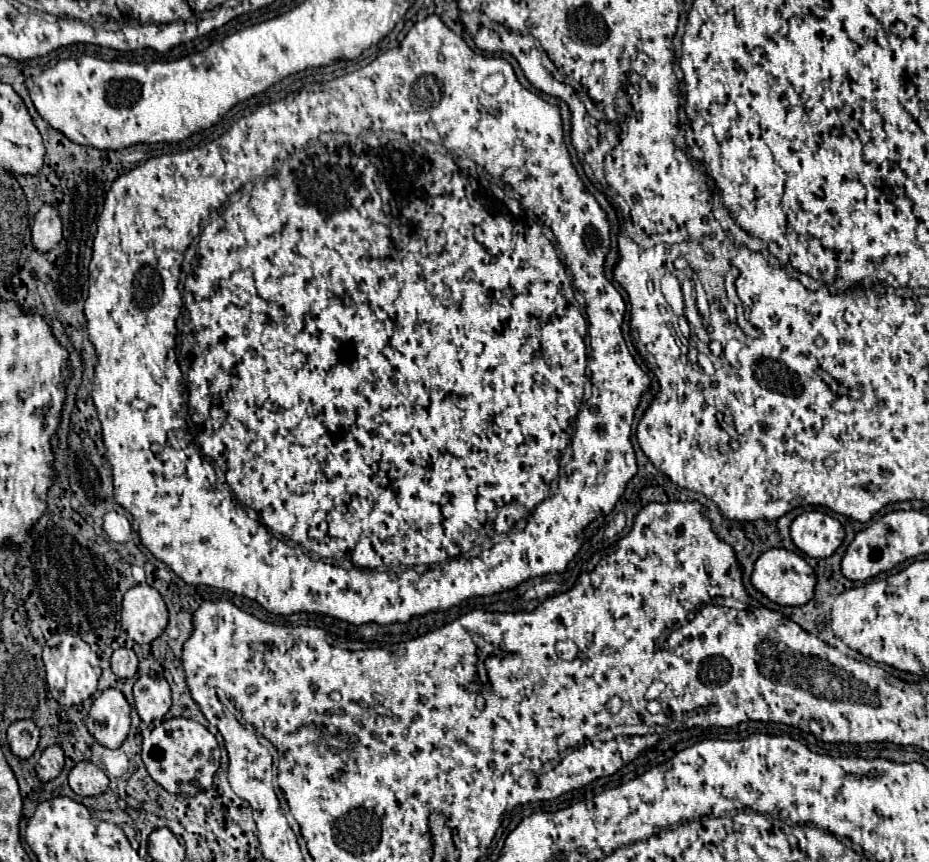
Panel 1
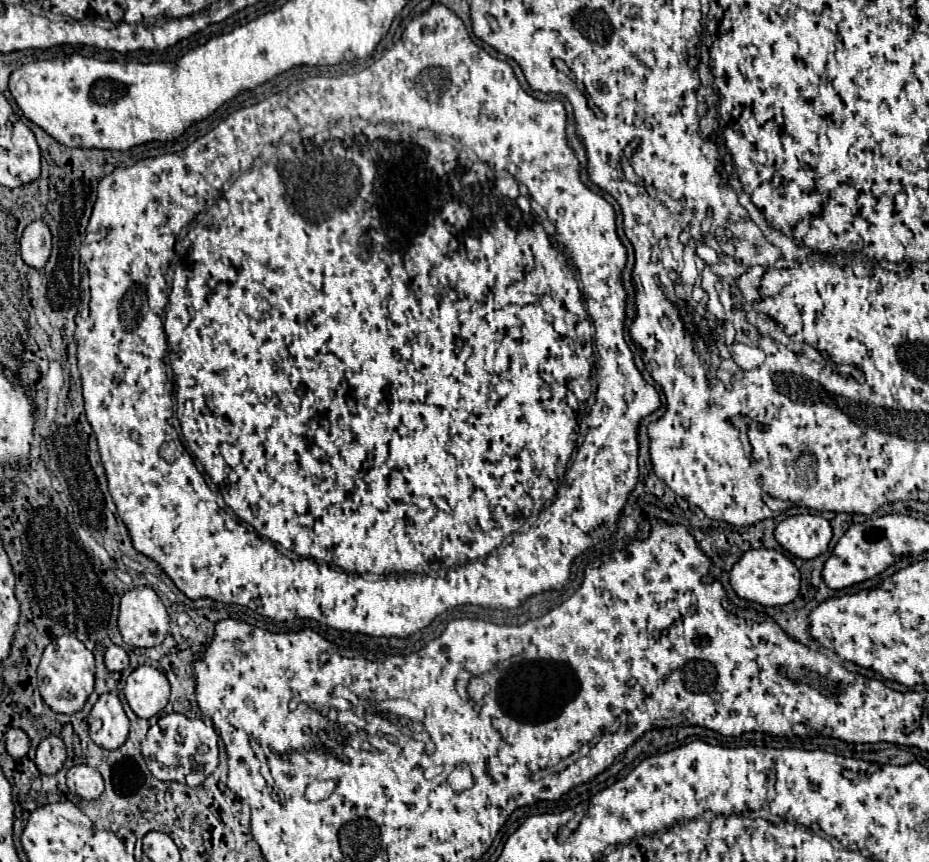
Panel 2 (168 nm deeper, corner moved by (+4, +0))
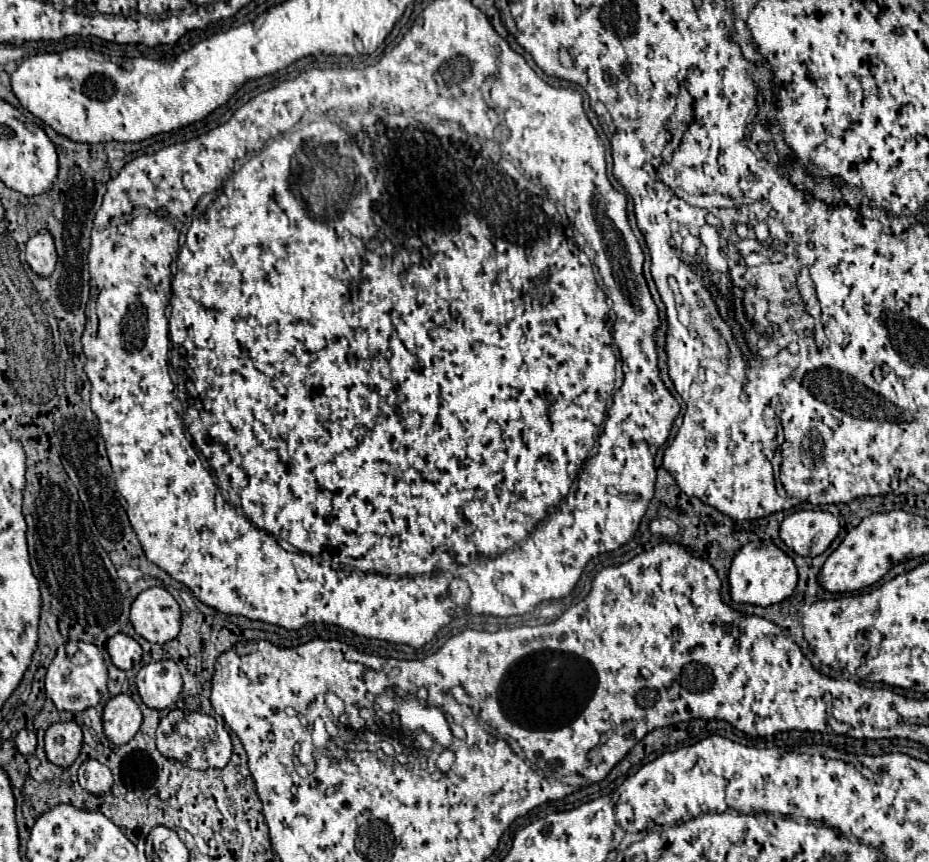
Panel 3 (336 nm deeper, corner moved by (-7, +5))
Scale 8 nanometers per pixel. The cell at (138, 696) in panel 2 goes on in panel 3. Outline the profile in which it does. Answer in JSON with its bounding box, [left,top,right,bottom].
[135,659,183,711]

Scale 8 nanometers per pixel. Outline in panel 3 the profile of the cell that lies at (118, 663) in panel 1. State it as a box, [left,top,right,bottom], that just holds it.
[107,633,141,669]

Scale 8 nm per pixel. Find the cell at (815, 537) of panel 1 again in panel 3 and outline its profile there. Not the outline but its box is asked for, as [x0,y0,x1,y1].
[779,511,839,555]

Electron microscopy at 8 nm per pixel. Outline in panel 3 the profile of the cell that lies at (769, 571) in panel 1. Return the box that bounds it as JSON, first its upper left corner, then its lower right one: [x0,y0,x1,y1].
[729,541,797,607]

